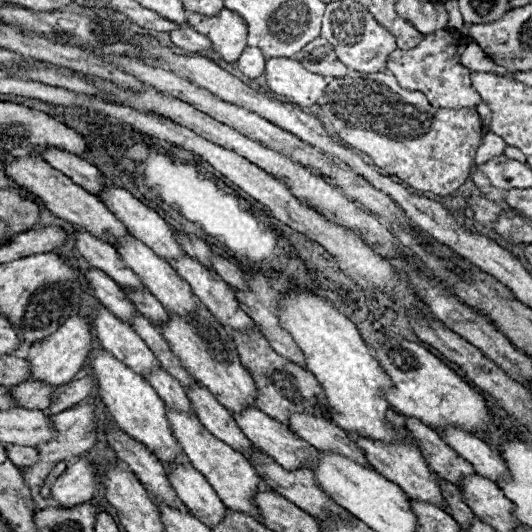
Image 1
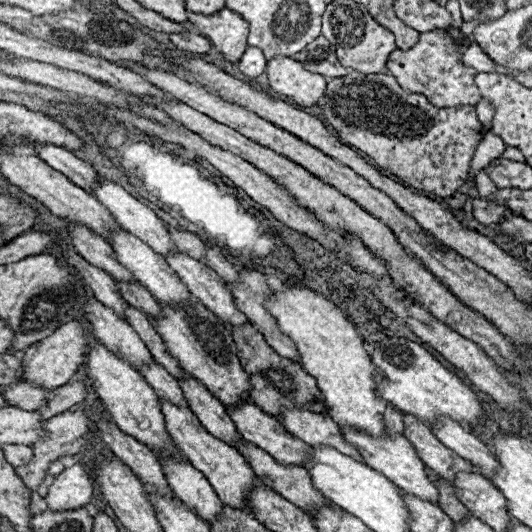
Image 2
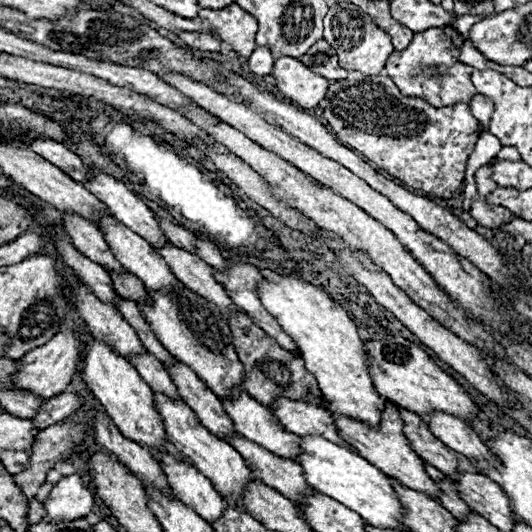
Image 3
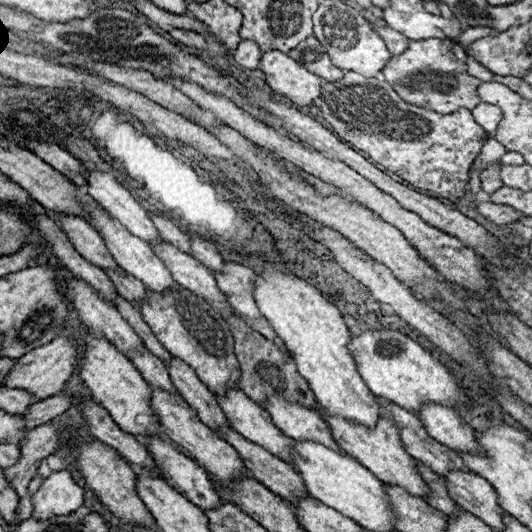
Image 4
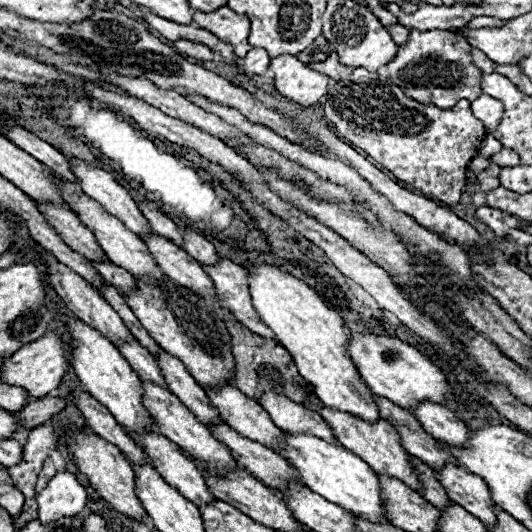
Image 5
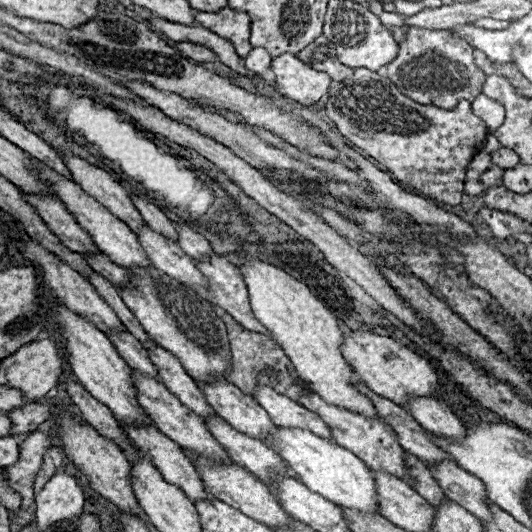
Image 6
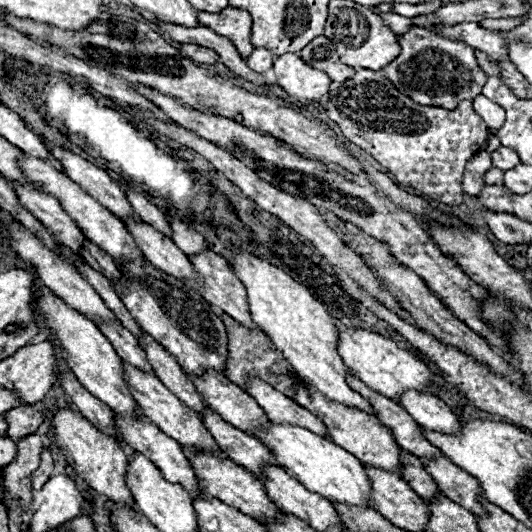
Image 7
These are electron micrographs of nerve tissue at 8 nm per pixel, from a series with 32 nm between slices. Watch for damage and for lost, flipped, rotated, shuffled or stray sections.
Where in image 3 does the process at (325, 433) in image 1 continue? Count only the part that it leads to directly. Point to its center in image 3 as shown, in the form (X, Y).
(301, 419)

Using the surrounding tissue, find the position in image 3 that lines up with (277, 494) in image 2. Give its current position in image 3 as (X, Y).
(276, 492)

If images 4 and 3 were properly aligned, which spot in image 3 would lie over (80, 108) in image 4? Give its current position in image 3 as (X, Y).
(73, 106)

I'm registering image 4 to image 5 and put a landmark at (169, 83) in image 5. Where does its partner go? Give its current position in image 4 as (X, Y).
(167, 76)

